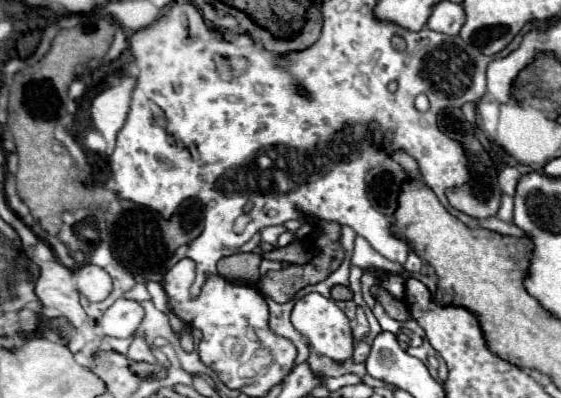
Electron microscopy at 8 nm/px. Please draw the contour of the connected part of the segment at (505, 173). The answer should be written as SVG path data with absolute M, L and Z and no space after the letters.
M503 167L499 171L499 187L501 187L501 191L507 193L507 195L515 195L515 185L517 185L519 177L521 175L519 175L519 171L515 167Z

